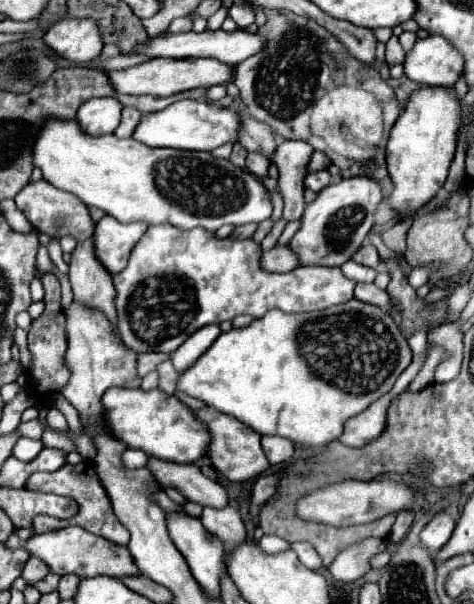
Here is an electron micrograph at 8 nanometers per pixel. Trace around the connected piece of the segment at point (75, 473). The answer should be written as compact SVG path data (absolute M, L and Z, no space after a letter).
M81 462L81 464L75 464L75 466L73 464L65 464L65 466L61 466L55 472L35 472L33 478L27 480L27 488L41 490L41 492L55 492L55 494L61 494L61 496L71 496L79 504L77 516L73 516L69 520L57 520L57 518L51 518L51 516L37 516L33 520L33 530L35 532L49 532L49 530L65 528L65 526L81 526L81 528L89 530L91 534L107 538L113 544L119 544L119 546L127 546L129 544L129 530L125 530L125 526L121 526L115 520L115 514L113 514L113 508L111 508L111 500L109 500L105 488L101 484L101 478L97 476L95 466L91 462Z

